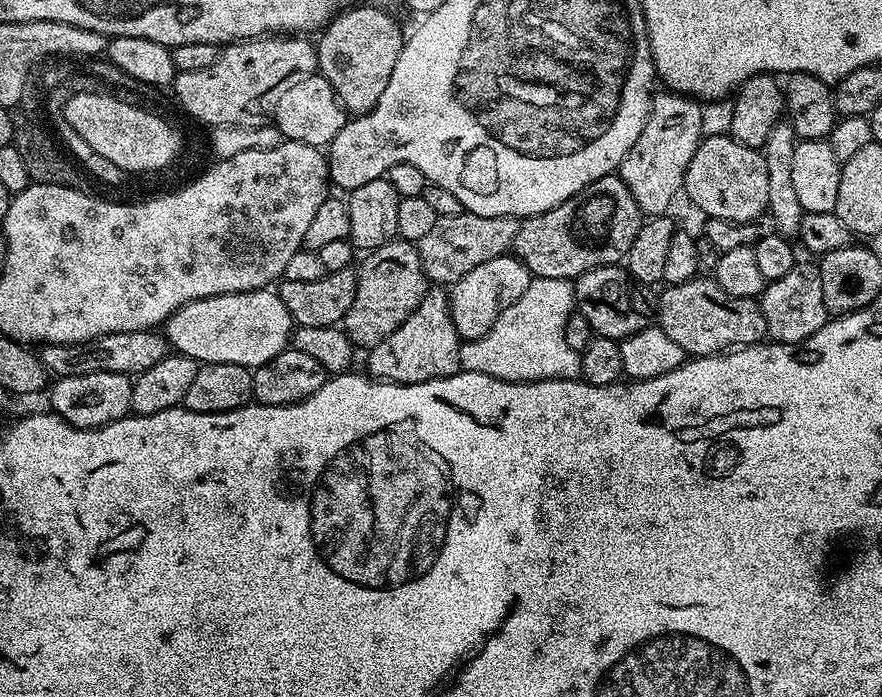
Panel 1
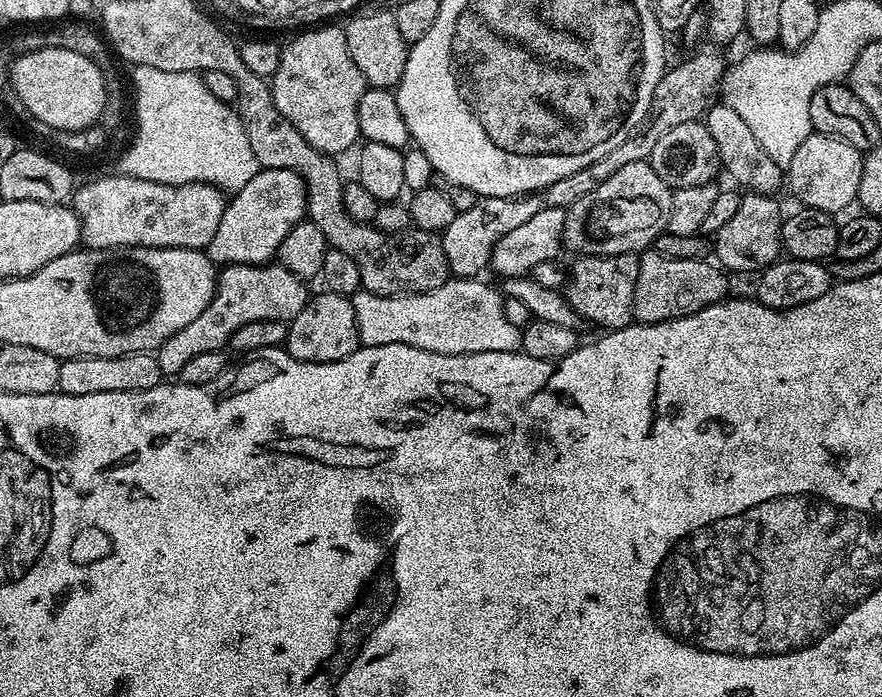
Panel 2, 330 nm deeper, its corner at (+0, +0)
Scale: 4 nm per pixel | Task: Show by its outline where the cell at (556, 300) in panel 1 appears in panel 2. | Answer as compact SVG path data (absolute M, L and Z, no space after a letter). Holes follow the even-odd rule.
M450 278L442 286L438 286L438 290L430 290L429 292L413 292L410 296L379 296L373 292L359 291L350 297L354 306L354 318L358 318L358 338L363 347L370 346L386 346L387 344L405 344L406 346L414 346L418 350L430 350L438 354L482 354L483 352L514 352L520 348L520 334L522 329L514 326L513 323L506 318L506 310L504 309L505 297L499 291L496 292L488 284L483 284L480 278Z

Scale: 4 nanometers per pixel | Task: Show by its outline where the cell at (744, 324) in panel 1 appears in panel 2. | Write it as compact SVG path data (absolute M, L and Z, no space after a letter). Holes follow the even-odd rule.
M645 250L639 253L639 258L638 286L634 286L632 315L641 324L657 324L698 314L698 310L717 304L729 295L729 277L708 260L682 262L678 258L660 256L655 250Z

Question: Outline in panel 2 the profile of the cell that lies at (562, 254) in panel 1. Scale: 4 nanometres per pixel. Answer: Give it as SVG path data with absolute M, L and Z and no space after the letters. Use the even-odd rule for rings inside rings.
M648 160L642 162L630 162L630 166L622 166L615 174L606 178L602 186L590 190L583 198L578 198L568 209L568 218L564 227L563 243L572 251L572 254L581 256L613 256L614 254L626 254L627 252L641 253L649 246L655 245L656 239L662 235L668 227L670 218L670 202L673 189L669 188L662 178L653 170Z

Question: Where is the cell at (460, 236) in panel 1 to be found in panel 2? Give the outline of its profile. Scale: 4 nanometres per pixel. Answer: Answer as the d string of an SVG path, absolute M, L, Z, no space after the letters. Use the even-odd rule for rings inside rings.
M707 46L701 52L693 54L689 60L676 64L667 69L663 78L654 86L652 104L648 113L634 126L634 130L626 138L626 142L614 146L607 154L602 154L598 162L590 162L590 166L582 166L582 170L574 170L574 174L566 174L566 178L558 178L543 193L542 200L547 207L568 209L578 198L590 194L590 190L602 186L606 178L612 177L622 166L630 166L630 162L642 162L651 157L654 146L668 131L674 130L674 126L682 126L682 122L694 122L705 115L710 101L713 99L712 91L720 88L720 80L724 76L726 59L719 47Z

